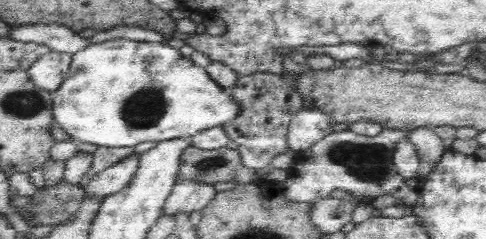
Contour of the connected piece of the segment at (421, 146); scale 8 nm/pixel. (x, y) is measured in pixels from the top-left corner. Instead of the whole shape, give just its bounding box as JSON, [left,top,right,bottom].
[409,128,445,178]

